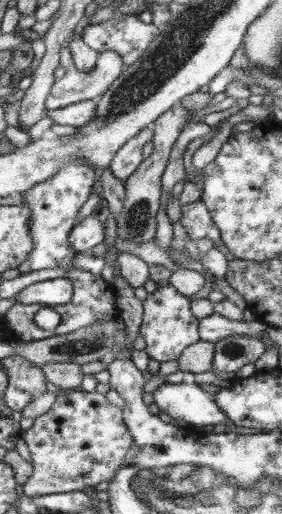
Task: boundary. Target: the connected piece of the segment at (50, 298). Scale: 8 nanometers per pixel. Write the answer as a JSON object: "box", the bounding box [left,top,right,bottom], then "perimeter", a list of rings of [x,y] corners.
{"box":[16,278,74,306],"perimeter":[[[66,278],[46,280],[24,288],[16,294],[16,303],[55,306],[68,304],[73,297],[74,286]]]}

